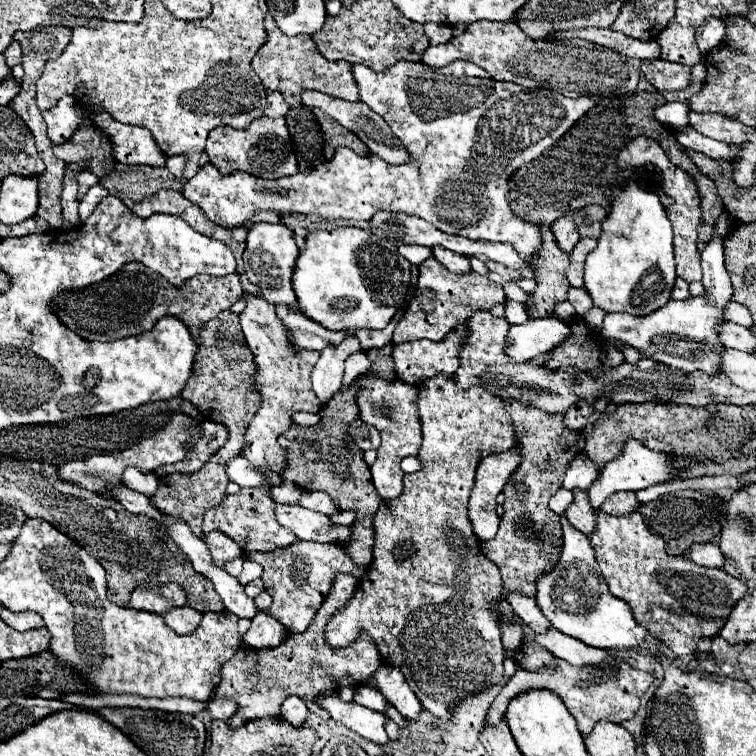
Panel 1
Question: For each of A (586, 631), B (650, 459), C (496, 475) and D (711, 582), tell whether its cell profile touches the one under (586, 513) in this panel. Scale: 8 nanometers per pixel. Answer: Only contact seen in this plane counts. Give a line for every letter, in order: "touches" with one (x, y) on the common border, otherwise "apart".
A: touches (574, 526)
B: touches (590, 501)
C: apart
D: touches (595, 522)

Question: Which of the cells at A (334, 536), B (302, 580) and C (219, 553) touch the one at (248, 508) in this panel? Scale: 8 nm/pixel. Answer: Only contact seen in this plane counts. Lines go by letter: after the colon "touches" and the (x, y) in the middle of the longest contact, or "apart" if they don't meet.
A: touches (280, 524)
B: touches (273, 549)
C: touches (228, 537)

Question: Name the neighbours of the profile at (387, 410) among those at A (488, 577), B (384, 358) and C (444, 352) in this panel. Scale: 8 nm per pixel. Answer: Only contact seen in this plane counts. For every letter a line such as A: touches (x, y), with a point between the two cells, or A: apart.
A: touches (419, 420)
B: touches (382, 378)
C: touches (405, 381)

